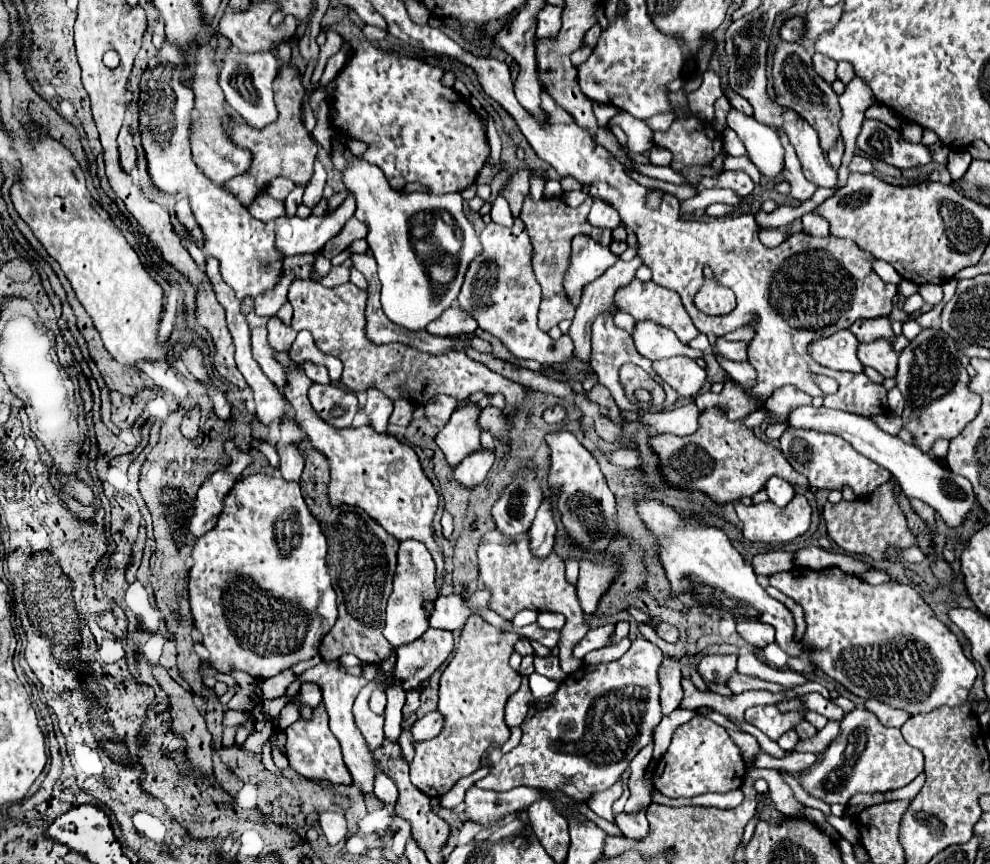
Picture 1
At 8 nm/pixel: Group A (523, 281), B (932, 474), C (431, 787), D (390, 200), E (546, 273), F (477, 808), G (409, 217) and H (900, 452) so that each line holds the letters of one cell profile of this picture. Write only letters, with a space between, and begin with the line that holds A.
A
B H
C
D G
E
F

